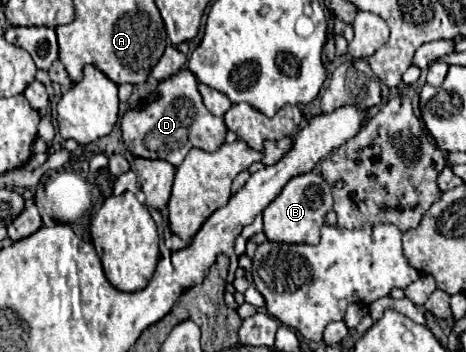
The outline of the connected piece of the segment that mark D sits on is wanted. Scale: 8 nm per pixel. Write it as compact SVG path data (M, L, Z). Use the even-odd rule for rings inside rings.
M182 69L166 81L160 81L158 93L162 95L160 101L140 103L134 109L130 109L120 121L126 149L134 157L164 159L178 167L190 149L198 147L204 151L216 151L224 143L228 131L224 119L214 117L204 107L202 97L198 93L198 81L188 69Z

